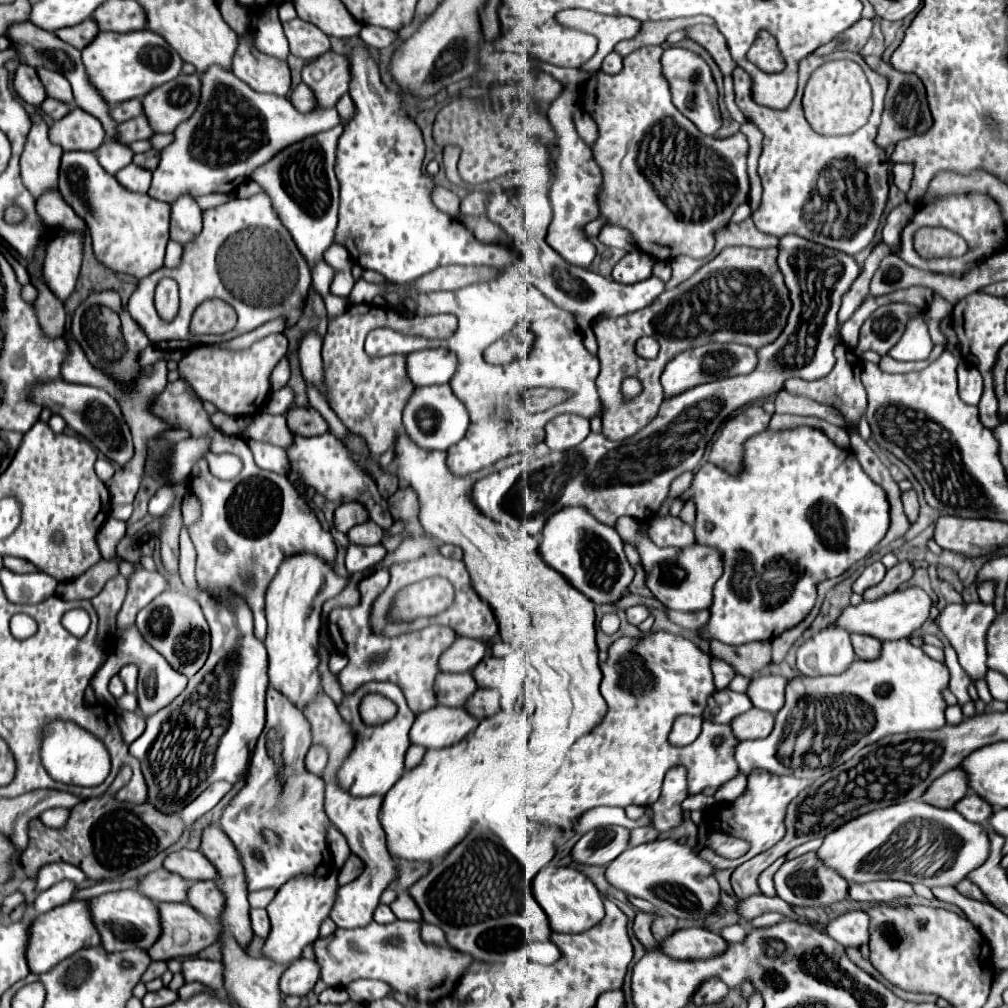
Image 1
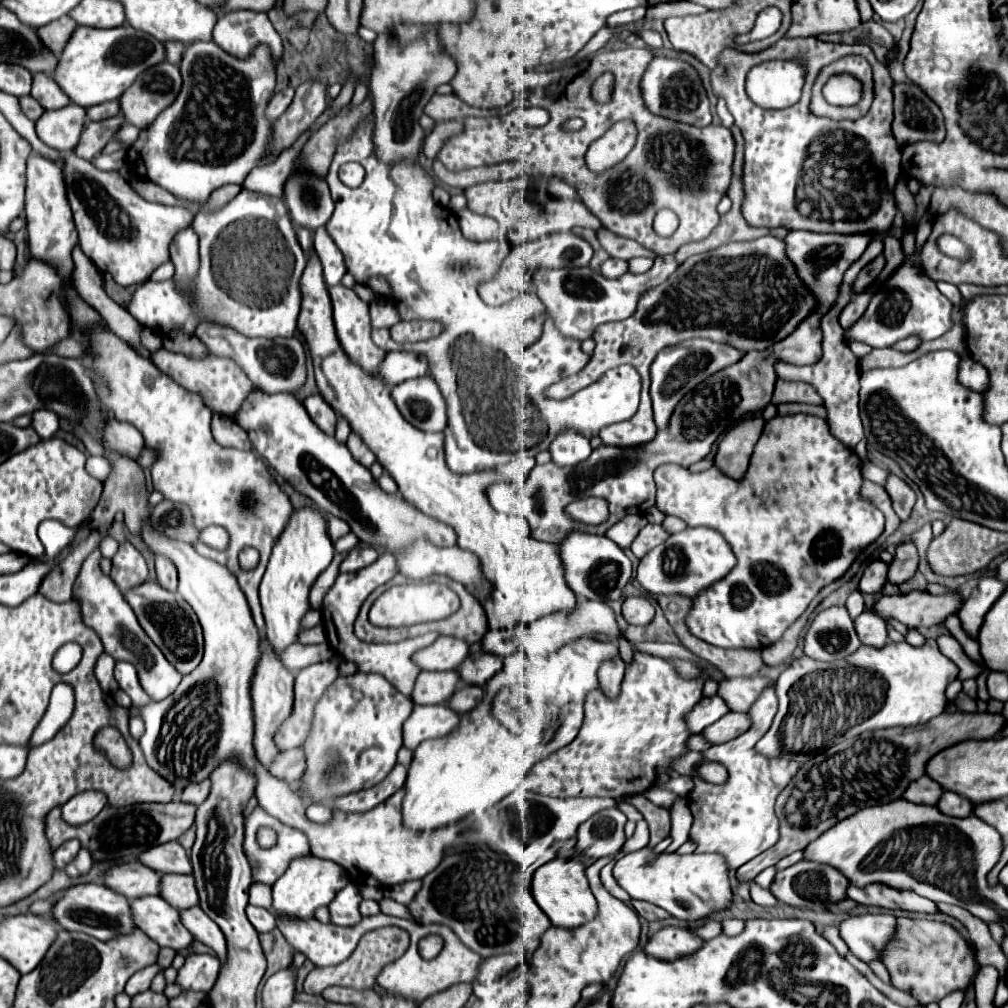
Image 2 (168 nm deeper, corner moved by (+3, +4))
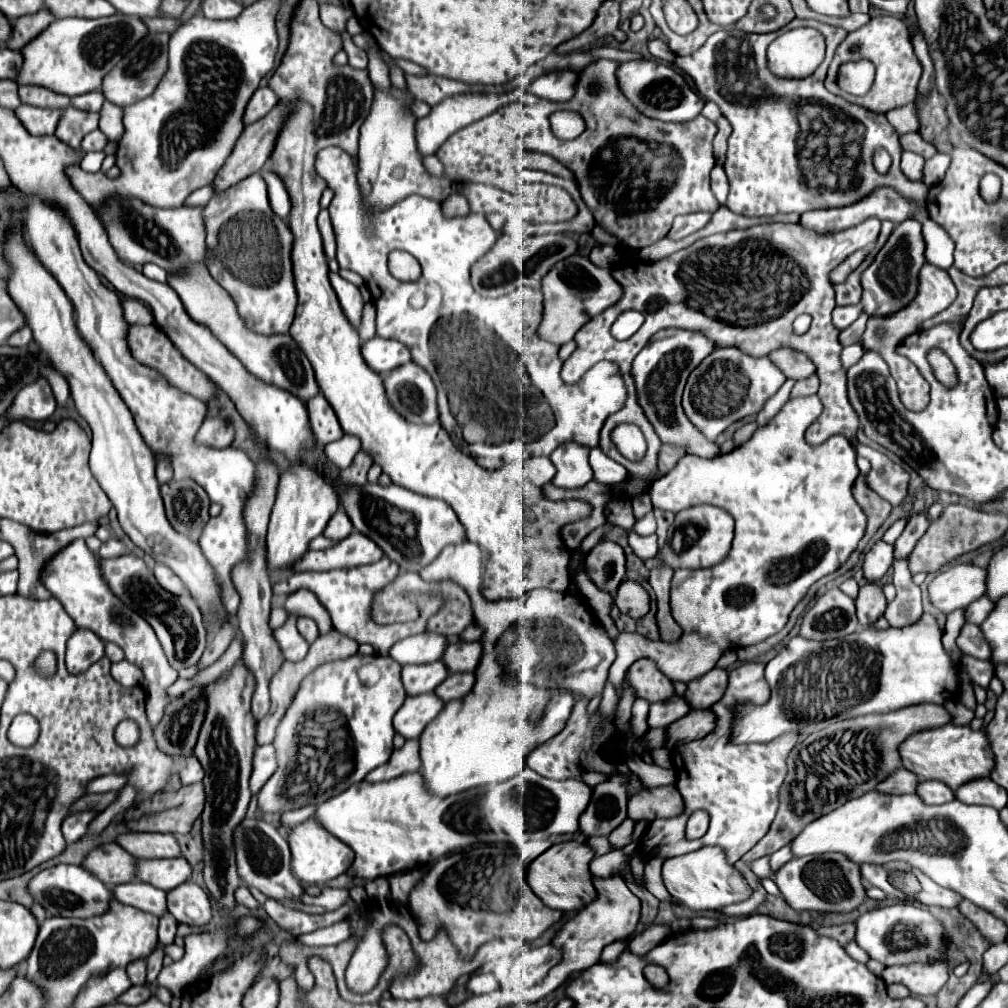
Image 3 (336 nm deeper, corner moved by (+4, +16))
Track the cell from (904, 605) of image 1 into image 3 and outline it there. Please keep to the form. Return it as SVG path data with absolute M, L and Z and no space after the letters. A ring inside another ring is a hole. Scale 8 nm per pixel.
M948 564L930 582L928 592L932 604L944 614L966 608L986 594L986 568L976 564Z

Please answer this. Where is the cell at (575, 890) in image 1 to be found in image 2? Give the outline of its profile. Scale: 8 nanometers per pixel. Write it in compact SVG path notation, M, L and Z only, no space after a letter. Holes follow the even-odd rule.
M555 858L535 870L533 876L533 898L539 908L549 916L553 926L559 928L577 928L597 916L597 900L587 884L585 866L579 860L561 860Z

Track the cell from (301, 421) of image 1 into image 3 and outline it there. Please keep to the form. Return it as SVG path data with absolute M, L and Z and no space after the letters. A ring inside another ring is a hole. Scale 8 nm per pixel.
M322 394L314 396L308 404L308 420L310 430L314 432L314 440L318 440L322 446L338 440L338 436L344 436L344 430L340 428L340 422L332 410L332 406L326 402Z

